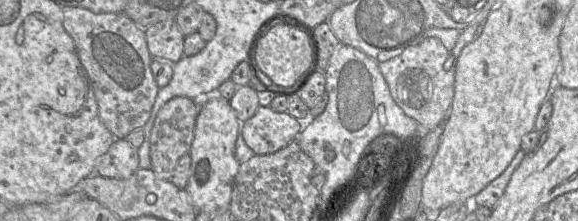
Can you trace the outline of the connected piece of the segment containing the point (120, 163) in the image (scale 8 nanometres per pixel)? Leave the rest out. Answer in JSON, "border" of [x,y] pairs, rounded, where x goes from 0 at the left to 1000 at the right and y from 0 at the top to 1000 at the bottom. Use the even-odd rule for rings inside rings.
{"border":[[[216,624],[199,629],[168,729],[163,787],[176,801],[216,810],[240,765],[239,670]]]}

